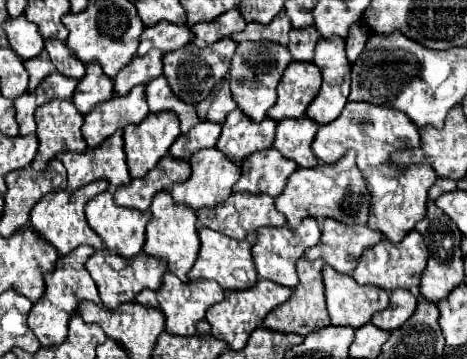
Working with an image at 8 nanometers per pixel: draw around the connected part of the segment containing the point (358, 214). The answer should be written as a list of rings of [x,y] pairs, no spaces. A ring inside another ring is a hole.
[[[347,152],[339,162],[325,166],[319,164],[315,168],[297,168],[289,178],[287,188],[275,198],[275,208],[287,218],[287,226],[297,226],[303,218],[325,220],[333,218],[343,224],[367,224],[371,194],[367,190],[365,178],[355,164],[355,152]],[[297,200],[297,202],[295,202]],[[317,212],[325,212],[319,214]]]

